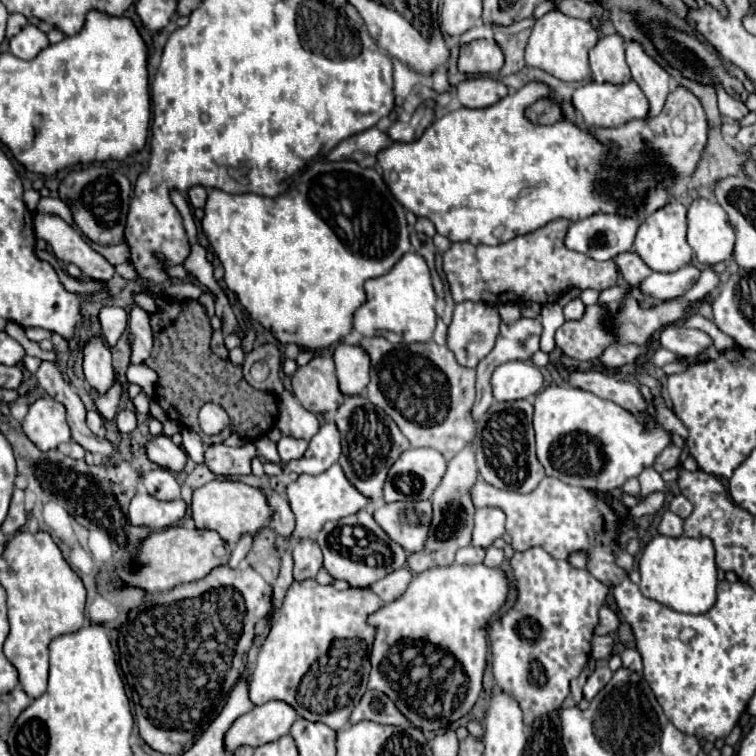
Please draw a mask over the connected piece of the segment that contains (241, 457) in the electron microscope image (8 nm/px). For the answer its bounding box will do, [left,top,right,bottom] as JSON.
[205,443,257,477]

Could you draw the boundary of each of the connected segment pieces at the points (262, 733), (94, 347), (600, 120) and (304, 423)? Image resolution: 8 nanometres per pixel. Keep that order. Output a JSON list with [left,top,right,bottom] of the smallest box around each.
[[225,701,299,751],[83,337,115,395],[573,81,649,127],[277,391,319,441]]

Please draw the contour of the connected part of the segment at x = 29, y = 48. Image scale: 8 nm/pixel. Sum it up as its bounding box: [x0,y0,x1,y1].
[9,25,47,59]

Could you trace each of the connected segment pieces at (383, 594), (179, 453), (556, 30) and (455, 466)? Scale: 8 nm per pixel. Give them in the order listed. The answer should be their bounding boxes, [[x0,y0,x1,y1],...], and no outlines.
[[371,567,413,603],[147,435,187,473],[525,11,599,81],[407,443,479,573]]

